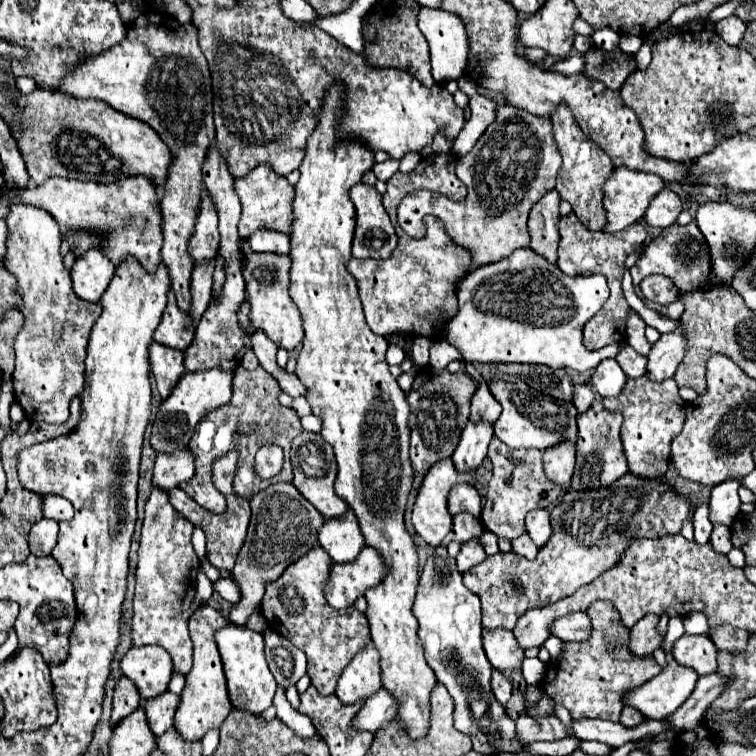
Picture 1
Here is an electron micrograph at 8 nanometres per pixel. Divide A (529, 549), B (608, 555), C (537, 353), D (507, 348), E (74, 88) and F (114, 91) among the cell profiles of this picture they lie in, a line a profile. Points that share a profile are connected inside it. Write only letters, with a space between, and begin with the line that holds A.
A
B
C D
E F

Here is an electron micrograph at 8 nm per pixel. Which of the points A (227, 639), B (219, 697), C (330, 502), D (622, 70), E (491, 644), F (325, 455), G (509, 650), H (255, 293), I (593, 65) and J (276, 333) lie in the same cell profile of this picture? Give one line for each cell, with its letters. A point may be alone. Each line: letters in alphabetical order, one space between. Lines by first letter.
A
B
C F
D I
E G
H J

